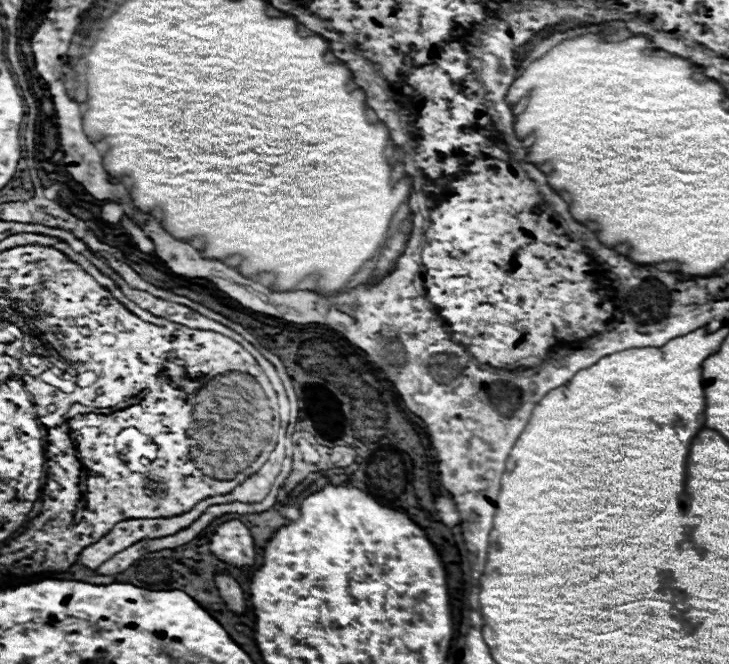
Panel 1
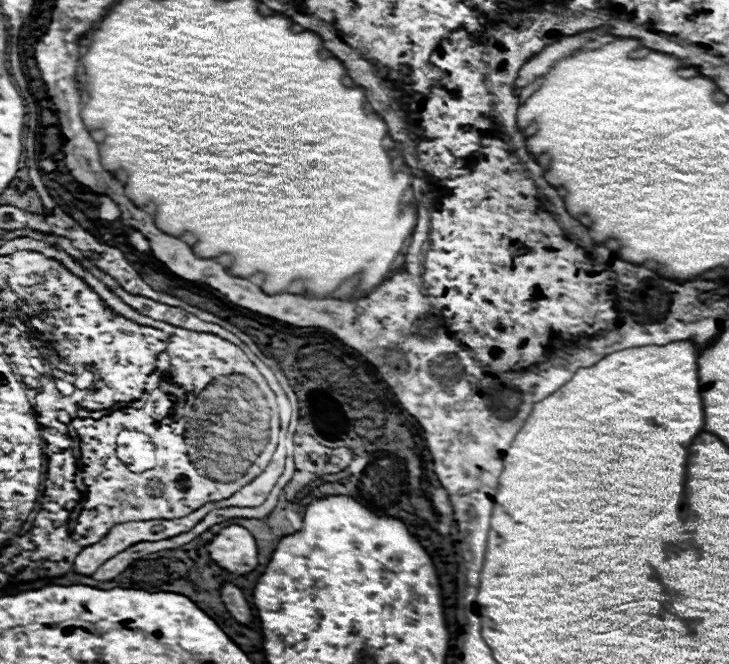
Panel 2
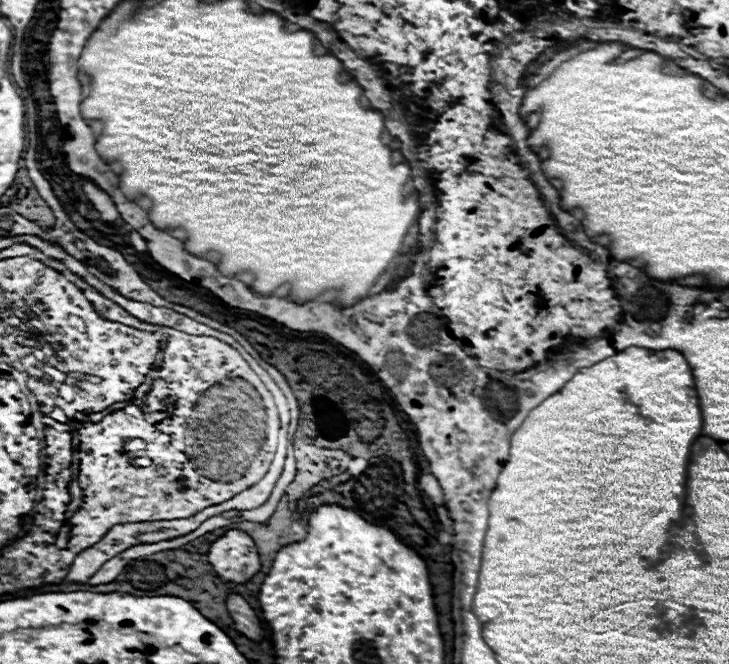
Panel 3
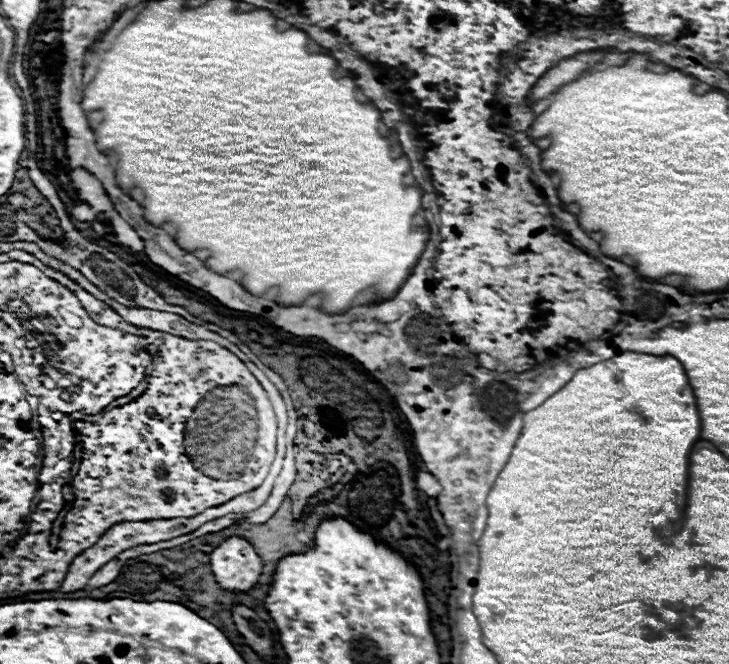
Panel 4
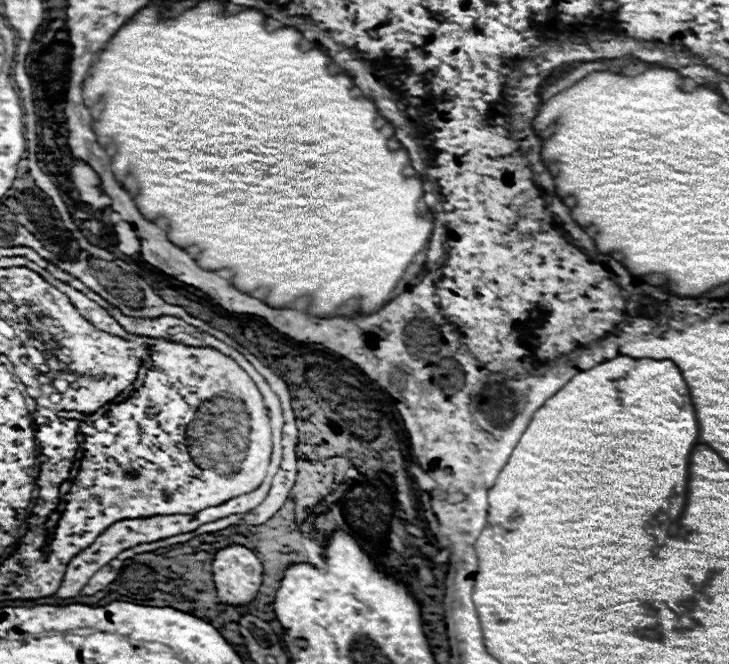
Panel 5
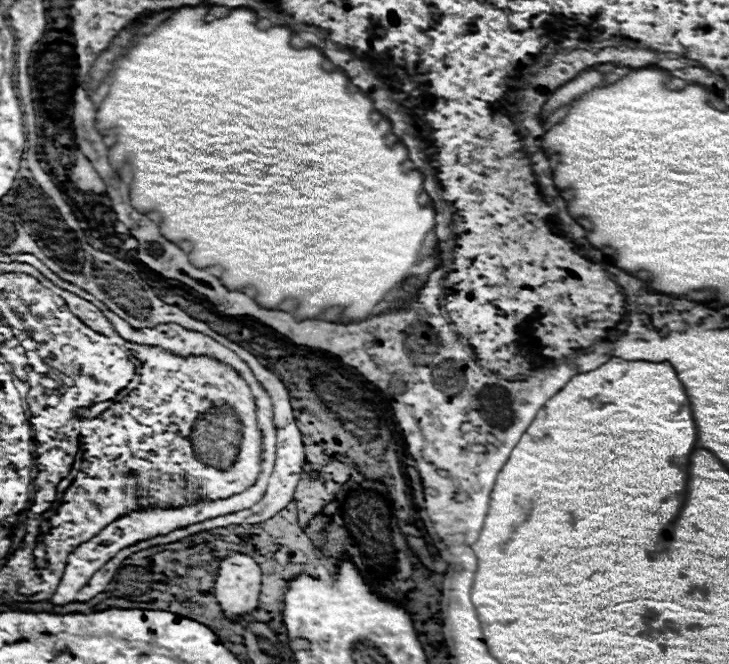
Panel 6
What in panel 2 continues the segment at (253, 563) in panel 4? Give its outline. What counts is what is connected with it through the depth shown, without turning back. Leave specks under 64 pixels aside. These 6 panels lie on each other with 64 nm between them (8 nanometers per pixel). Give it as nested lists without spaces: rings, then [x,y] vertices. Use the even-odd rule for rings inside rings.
[[[230,524],[208,544],[210,558],[232,574],[248,574],[258,566],[258,548],[254,536],[238,524]]]

